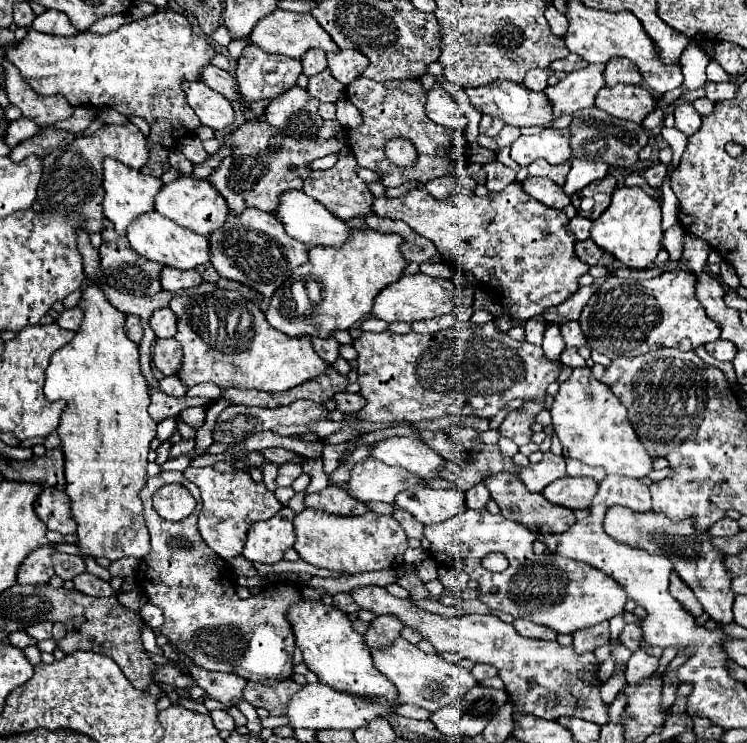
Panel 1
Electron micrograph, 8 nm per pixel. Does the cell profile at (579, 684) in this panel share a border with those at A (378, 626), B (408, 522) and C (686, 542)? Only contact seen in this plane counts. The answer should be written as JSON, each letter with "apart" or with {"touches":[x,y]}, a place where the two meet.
{"A":{"touches":[395,616]},"B":"apart","C":"apart"}

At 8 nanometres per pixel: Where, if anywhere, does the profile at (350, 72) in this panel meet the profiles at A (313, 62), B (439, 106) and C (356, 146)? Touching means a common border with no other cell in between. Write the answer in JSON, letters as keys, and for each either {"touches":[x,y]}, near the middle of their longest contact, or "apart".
{"A":{"touches":[326,59]},"B":"apart","C":{"touches":[353,79]}}

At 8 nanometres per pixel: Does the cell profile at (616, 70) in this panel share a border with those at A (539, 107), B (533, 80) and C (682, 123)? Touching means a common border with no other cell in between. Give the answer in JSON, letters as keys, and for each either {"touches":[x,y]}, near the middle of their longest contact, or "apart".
{"A":"apart","B":"apart","C":"apart"}

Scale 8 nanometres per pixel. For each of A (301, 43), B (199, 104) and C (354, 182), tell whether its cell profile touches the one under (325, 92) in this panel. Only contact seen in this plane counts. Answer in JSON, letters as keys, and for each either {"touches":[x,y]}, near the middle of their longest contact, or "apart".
{"A":"apart","B":"apart","C":"apart"}

